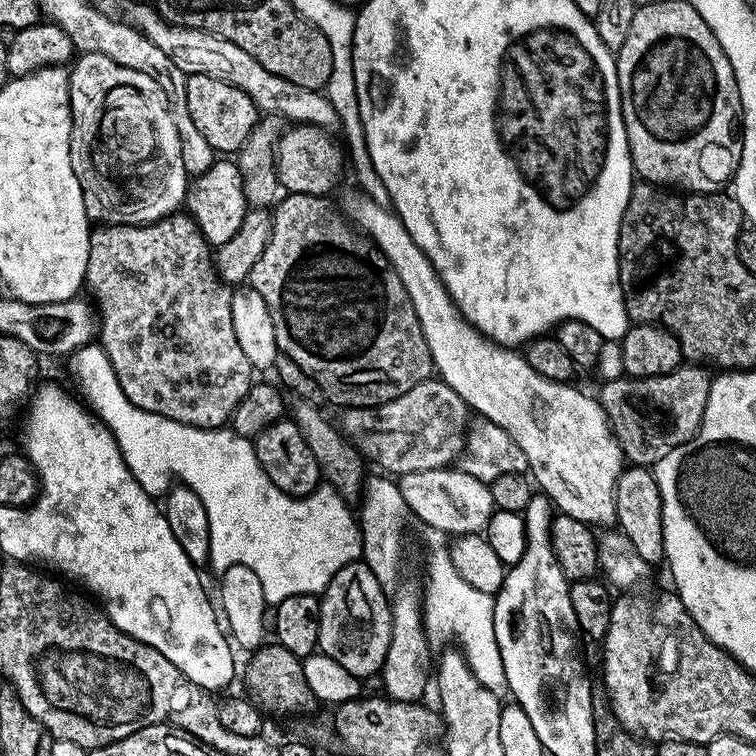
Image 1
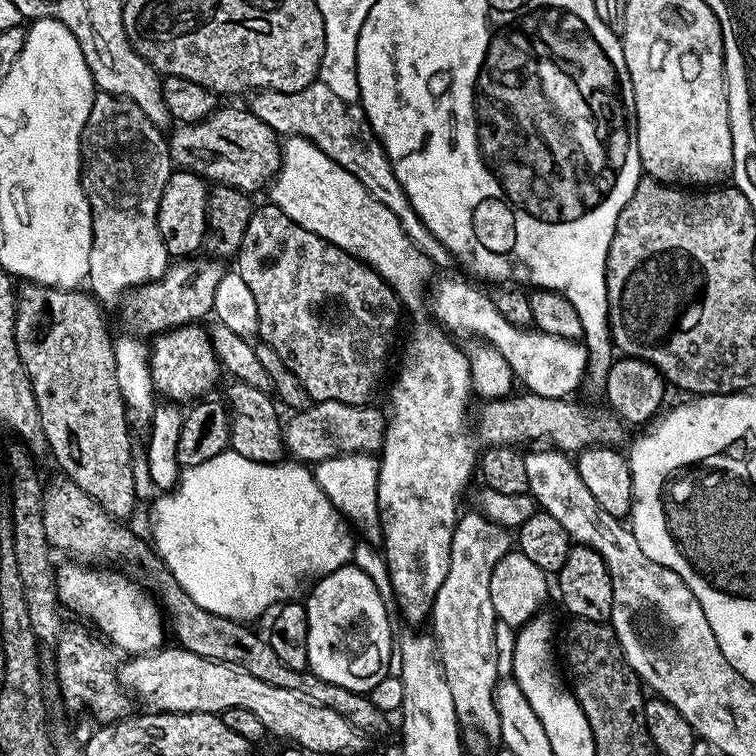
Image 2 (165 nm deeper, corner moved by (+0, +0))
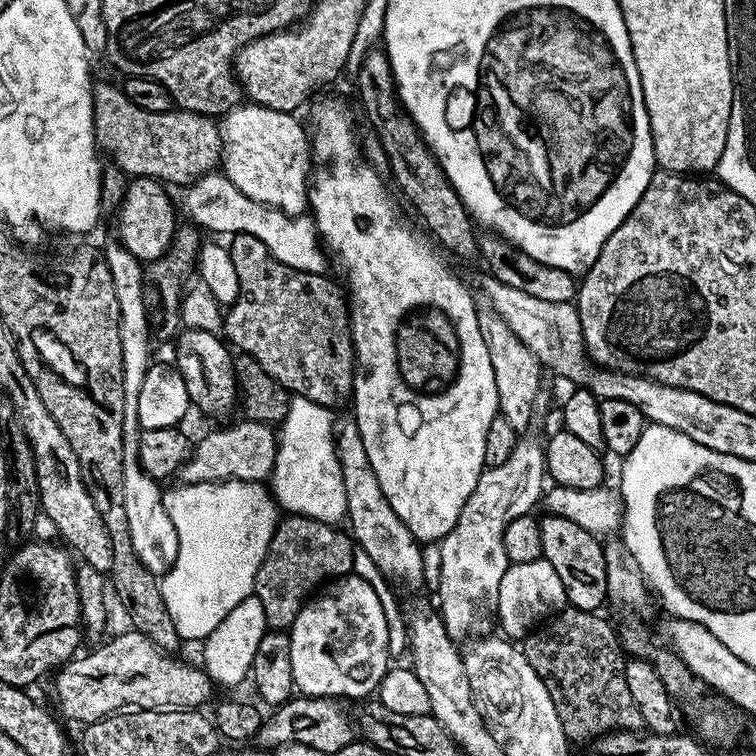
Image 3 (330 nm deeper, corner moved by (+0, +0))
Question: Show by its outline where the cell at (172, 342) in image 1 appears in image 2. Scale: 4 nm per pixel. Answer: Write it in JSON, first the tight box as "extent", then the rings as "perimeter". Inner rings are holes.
{"extent":[148,322,222,401],"perimeter":[[[195,322],[171,328],[151,341],[148,365],[152,371],[152,387],[159,395],[161,392],[160,396],[165,401],[199,401],[211,393],[208,391],[215,386],[216,379],[222,376],[220,359],[214,354],[209,329],[199,326],[201,325]]]}

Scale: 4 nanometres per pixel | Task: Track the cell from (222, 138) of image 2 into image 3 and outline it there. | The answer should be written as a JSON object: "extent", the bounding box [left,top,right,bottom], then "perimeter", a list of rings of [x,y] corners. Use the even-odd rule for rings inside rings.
{"extent":[92,82,224,186],"perimeter":[[[100,82],[92,85],[92,101],[99,151],[129,177],[148,176],[168,186],[187,186],[221,163],[224,138],[213,117],[183,110],[164,113],[144,110],[127,97],[123,87]]]}

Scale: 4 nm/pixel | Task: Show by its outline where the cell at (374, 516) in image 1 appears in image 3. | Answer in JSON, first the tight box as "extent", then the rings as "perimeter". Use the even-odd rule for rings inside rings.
{"extent":[270,396,348,525],"perimeter":[[[292,396],[288,413],[278,428],[276,461],[270,477],[270,491],[285,513],[309,516],[318,522],[339,525],[348,515],[346,486],[336,453],[333,409]]]}

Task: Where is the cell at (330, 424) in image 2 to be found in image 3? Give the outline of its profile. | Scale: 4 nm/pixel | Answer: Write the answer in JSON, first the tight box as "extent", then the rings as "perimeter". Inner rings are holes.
{"extent":[178,418,278,484],"perimeter":[[[247,418],[241,421],[241,424],[232,424],[229,428],[206,433],[197,444],[195,441],[188,461],[178,473],[180,484],[218,484],[221,480],[264,482],[271,477],[278,443],[273,425]]]}

